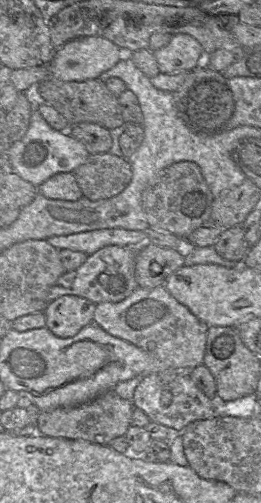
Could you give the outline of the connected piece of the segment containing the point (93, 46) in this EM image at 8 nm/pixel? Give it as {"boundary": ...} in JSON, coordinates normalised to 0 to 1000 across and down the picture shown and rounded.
{"boundary":[[[387,72],[280,78],[222,95],[192,129],[192,155],[318,161],[375,155],[475,113],[475,101]]]}

